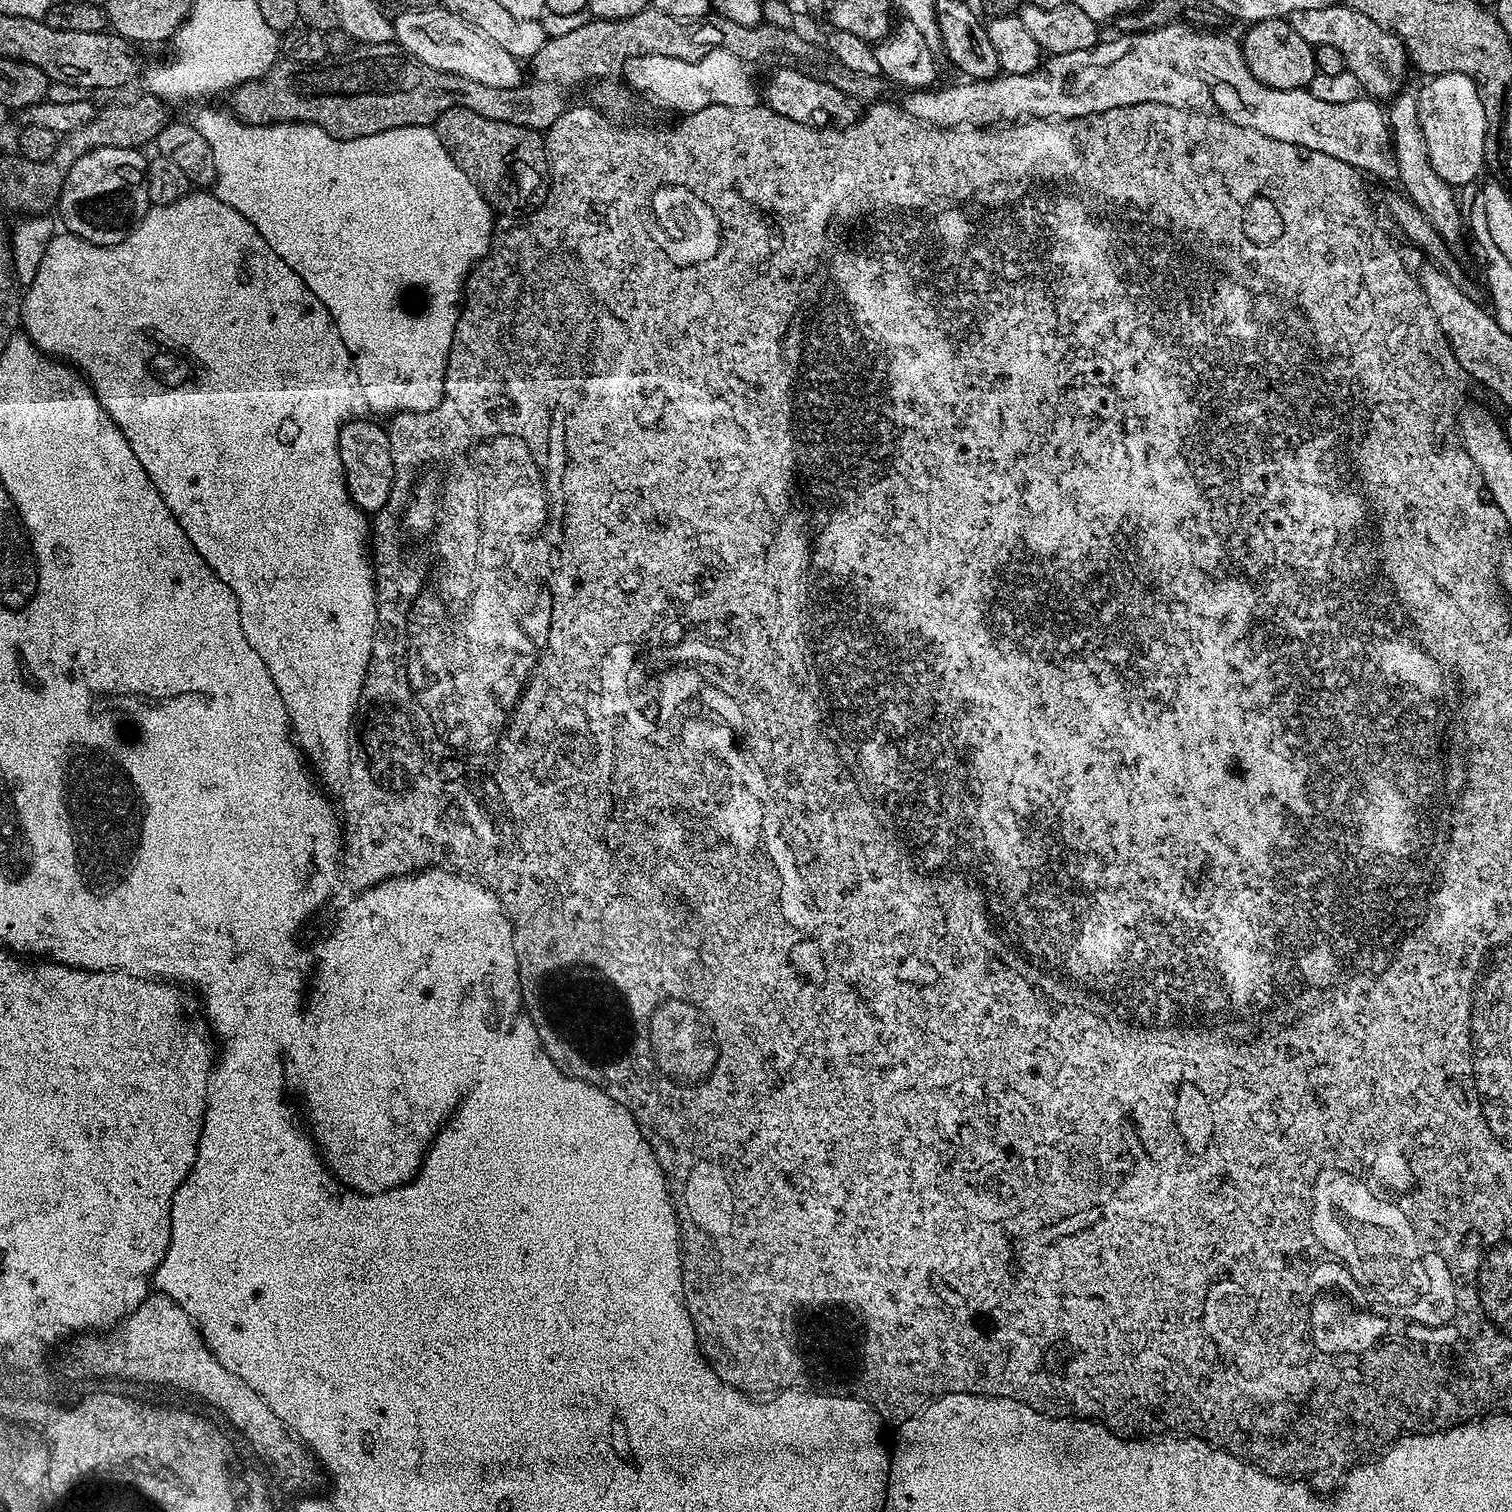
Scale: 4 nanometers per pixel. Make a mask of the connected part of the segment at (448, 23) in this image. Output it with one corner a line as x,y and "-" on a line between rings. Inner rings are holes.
418,6
402,12
395,17
394,25
395,43
427,68
458,74
462,78
470,78
470,82
482,82
482,86
495,88
513,88
522,82
521,61
506,54
502,46
490,42
490,38
441,6

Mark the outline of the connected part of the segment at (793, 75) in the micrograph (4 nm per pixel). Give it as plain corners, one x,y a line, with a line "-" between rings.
780,68
762,86
762,100
771,112
782,114
782,118
790,118
790,122
798,122
811,128
845,128
857,119
862,112
861,101
850,98
850,94
842,94
842,90
834,90
819,75
807,76
796,68

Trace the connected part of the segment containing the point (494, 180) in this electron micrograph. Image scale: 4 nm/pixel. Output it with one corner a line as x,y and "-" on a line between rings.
465,108
446,110
437,118
434,127
442,146
446,146
450,158
454,158
454,162
464,171
466,178
470,178
470,182
474,182
474,186
478,186
478,190
487,198
488,205
494,210
500,205
500,196
498,196
496,190
498,190
498,184
500,184
500,174
506,168
506,162
510,160
510,150
512,150
512,154
518,152
518,150
522,152
522,146
526,150
528,142
536,142
536,146
538,146
538,138
541,136
541,133
535,132
532,128
514,126
510,122
487,120
482,118
482,114
474,114
474,110
466,110

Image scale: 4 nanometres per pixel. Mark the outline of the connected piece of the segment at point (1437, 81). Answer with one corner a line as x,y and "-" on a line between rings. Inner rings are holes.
1441,72
1433,75
1424,89
1419,89
1416,105
1418,118
1422,126
1422,134
1426,140
1432,168
1442,174
1447,184
1459,186
1468,184
1486,167
1484,147
1486,146
1486,110
1482,110
1482,98
1478,94
1476,84
1466,74
1457,72

